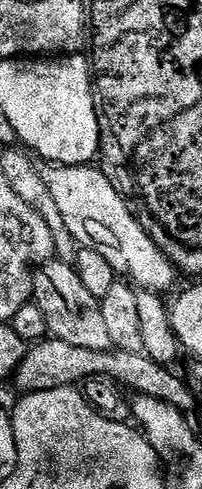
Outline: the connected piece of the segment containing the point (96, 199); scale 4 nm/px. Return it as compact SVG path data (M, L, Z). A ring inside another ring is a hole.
M67 164L44 169L45 185L51 198L55 198L55 206L59 206L59 214L63 214L63 222L74 241L103 254L118 277L132 282L146 293L165 294L176 282L178 269L169 260L166 249L161 249L156 244L158 241L139 226L129 209L130 201L124 200L117 193L116 186L93 167L97 166Z

